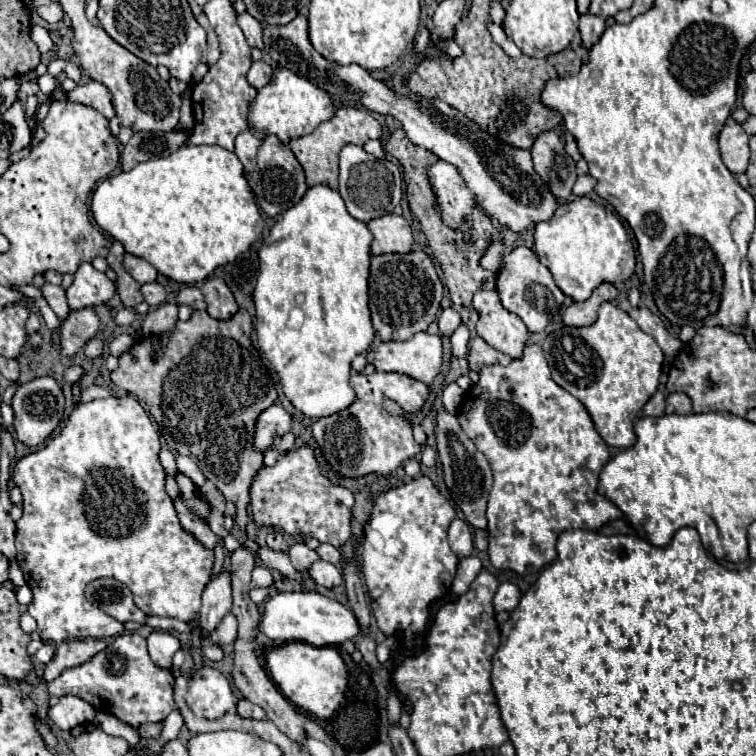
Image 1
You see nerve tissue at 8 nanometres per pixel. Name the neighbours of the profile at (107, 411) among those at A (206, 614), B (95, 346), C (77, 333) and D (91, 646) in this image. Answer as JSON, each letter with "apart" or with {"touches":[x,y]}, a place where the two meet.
{"A":{"touches":[200,598]},"B":"apart","C":"apart","D":{"touches":[83,638]}}

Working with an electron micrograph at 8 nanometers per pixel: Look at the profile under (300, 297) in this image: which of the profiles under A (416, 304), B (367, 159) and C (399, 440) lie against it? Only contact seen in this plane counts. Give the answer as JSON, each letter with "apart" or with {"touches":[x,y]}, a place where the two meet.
{"A":{"touches":[368,296]},"B":{"touches":[347,208]},"C":{"touches":[344,407]}}

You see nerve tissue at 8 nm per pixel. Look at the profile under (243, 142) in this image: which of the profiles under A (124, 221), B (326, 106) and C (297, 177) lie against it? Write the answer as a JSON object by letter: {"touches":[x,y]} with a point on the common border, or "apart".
{"A":{"touches":[239,161]},"B":{"touches":[253,134]},"C":{"touches":[255,157]}}

